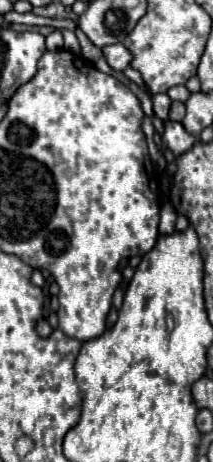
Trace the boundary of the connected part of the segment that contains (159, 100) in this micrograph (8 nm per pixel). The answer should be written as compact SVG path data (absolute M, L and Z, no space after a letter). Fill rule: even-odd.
M155 94L153 96L153 112L165 122L169 118L169 106L171 106L171 98L167 94Z

